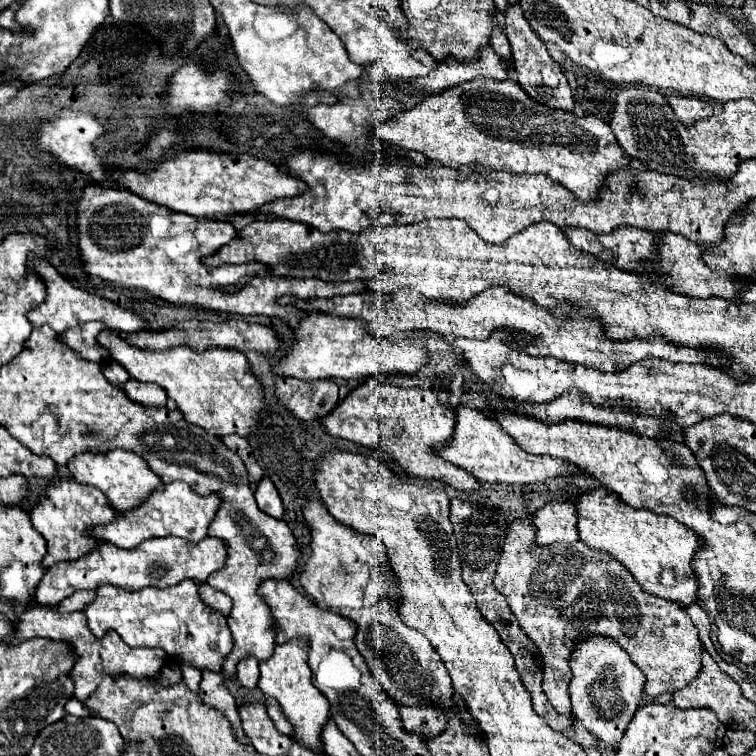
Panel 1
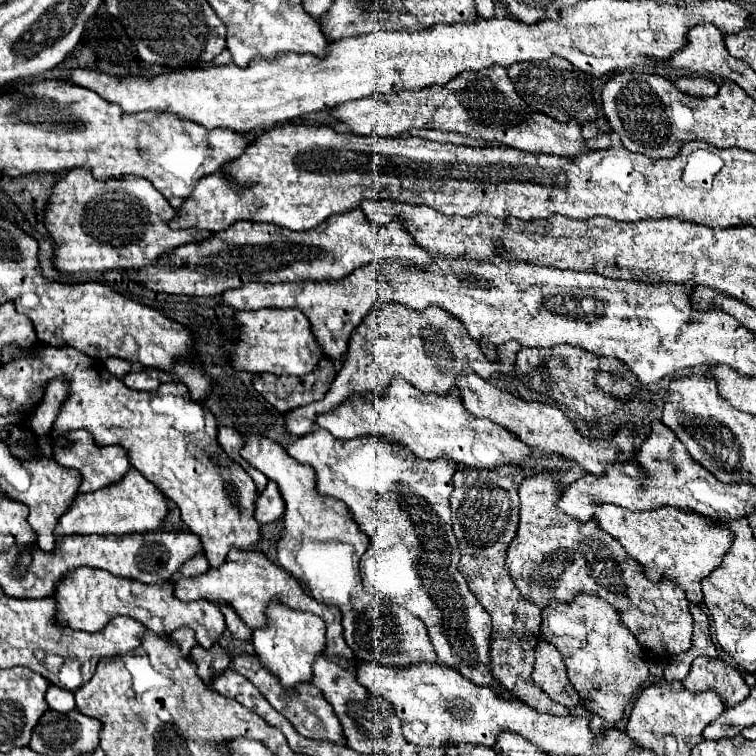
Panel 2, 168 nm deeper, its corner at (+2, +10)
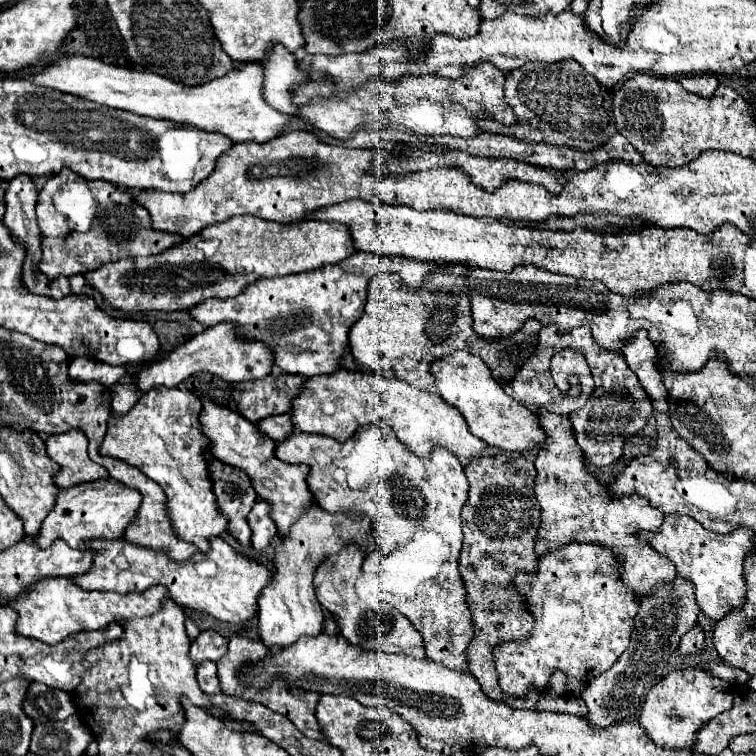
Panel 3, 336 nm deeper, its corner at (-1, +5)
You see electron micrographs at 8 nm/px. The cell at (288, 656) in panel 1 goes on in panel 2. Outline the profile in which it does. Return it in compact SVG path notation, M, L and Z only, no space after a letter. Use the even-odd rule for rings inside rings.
M271 602L267 608L267 618L269 626L265 630L253 632L253 646L261 664L279 678L285 690L293 690L299 684L311 682L313 660L325 646L325 622L319 616L291 610L279 602Z

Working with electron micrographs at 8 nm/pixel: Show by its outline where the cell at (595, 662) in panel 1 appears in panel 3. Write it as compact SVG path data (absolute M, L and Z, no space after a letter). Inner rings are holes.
M572 541L572 543L568 543L568 545L564 545L564 547L556 549L556 551L546 551L544 557L538 557L536 573L534 575L518 573L512 579L512 589L518 591L520 595L524 595L524 607L528 607L528 611L532 611L532 615L534 615L534 627L532 627L532 635L528 635L528 639L506 641L506 643L500 643L496 649L492 649L494 665L496 665L496 671L498 671L498 685L500 685L500 689L506 695L522 697L522 695L528 695L532 689L543 692L545 690L544 687L550 681L552 671L556 671L556 669L562 669L562 673L568 675L568 677L604 673L604 671L608 671L618 661L618 657L624 653L624 649L630 643L630 633L632 633L632 627L634 627L634 615L638 611L638 599L636 599L636 595L632 595L632 591L628 591L628 585L624 585L624 581L620 579L620 559L616 559L616 555L612 555L612 551L606 551L606 547L600 547L596 543L576 543L576 541Z

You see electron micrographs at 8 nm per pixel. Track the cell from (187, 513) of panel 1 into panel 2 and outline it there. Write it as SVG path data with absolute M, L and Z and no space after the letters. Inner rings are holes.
M129 470L117 484L109 488L101 488L91 494L79 494L71 508L59 518L57 536L67 534L131 534L131 532L149 532L163 528L169 516L169 500L165 494L153 486L147 478L137 474L137 470Z

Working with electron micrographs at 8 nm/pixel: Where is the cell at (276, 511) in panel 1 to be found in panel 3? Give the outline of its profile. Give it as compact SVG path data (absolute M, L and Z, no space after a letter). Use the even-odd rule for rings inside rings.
M258 499L256 505L252 507L250 515L248 515L248 523L250 523L250 529L252 529L252 547L256 551L266 549L270 545L272 537L278 533L268 511L270 511L270 505L266 501Z

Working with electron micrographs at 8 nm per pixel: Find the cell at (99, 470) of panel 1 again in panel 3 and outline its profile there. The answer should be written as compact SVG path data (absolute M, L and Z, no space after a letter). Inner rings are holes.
M66 431L66 433L60 433L60 435L50 435L46 439L46 453L60 465L60 471L54 475L56 487L68 489L68 487L74 487L78 483L86 483L86 481L96 481L96 479L108 477L108 471L88 457L86 447L88 447L88 439L80 431Z

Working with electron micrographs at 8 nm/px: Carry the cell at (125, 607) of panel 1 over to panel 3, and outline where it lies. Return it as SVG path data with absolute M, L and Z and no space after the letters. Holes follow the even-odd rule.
M40 579L24 599L16 599L16 603L6 603L18 613L16 633L24 637L38 639L48 645L60 643L60 639L66 639L68 635L80 633L80 631L96 631L104 629L112 621L120 619L134 619L134 617L146 617L160 609L160 603L164 603L164 593L158 593L158 589L150 591L130 591L128 595L118 595L116 591L84 591L82 587L74 585L72 579Z

